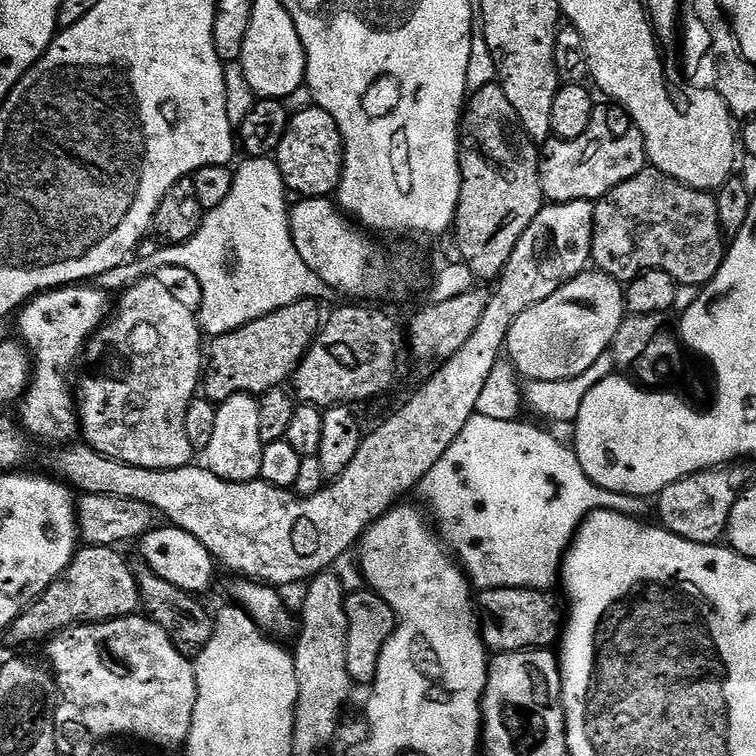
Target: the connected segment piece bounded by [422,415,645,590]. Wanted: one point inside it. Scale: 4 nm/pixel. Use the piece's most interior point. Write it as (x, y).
(508, 499)

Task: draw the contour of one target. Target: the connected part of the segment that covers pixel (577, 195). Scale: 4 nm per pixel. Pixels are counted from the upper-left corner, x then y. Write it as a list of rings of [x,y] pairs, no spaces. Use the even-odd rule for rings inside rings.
[[[615,102],[597,103],[594,118],[590,118],[590,126],[582,138],[543,141],[539,153],[544,199],[553,204],[598,201],[614,190],[614,186],[634,178],[634,174],[643,172],[646,167],[642,134],[627,112]]]

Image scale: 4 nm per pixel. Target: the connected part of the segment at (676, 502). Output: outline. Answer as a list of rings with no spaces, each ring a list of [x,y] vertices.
[[[733,462],[719,468],[708,468],[666,486],[654,500],[656,512],[660,515],[659,523],[678,538],[686,538],[686,542],[720,544],[725,539],[730,510],[734,510],[738,494],[742,494],[742,490],[754,480],[746,465],[744,462]]]

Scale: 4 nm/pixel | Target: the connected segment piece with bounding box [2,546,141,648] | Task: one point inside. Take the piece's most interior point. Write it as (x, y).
(98, 585)

